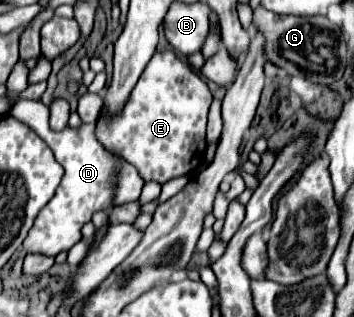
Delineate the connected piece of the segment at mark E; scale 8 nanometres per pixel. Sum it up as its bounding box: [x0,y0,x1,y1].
[95,51,213,185]

